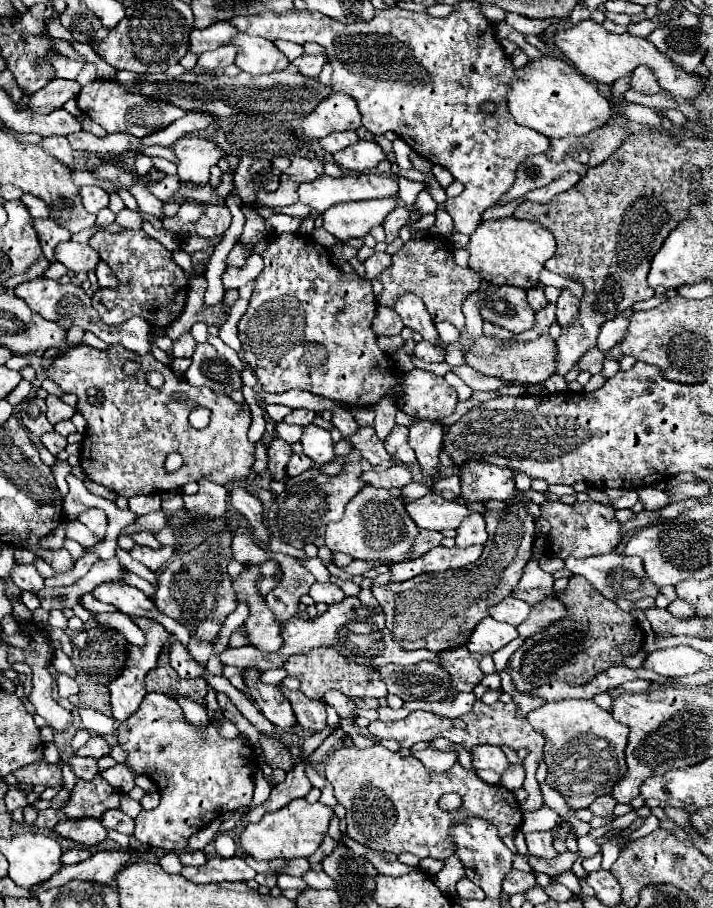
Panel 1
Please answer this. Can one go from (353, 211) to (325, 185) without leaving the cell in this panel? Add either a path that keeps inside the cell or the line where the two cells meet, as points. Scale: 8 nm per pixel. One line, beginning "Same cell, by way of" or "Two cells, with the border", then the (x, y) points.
Two cells, with the border (322, 214), (326, 212), (328, 208), (334, 207), (336, 204), (383, 198), (386, 196), (393, 196), (397, 193)

